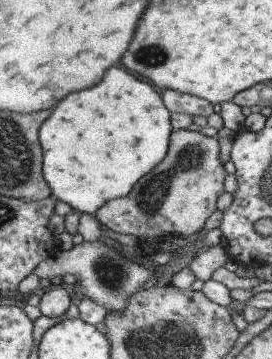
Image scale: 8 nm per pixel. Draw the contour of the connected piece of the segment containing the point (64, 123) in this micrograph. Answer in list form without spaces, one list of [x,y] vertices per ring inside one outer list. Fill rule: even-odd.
[[[116,66],[98,86],[68,96],[68,100],[54,110],[52,120],[44,124],[44,132],[40,132],[44,146],[44,178],[48,186],[52,186],[56,200],[68,204],[80,214],[90,214],[96,218],[96,212],[104,208],[104,204],[132,196],[136,184],[140,184],[162,160],[166,160],[172,148],[174,132],[172,112],[156,88],[134,72]]]

